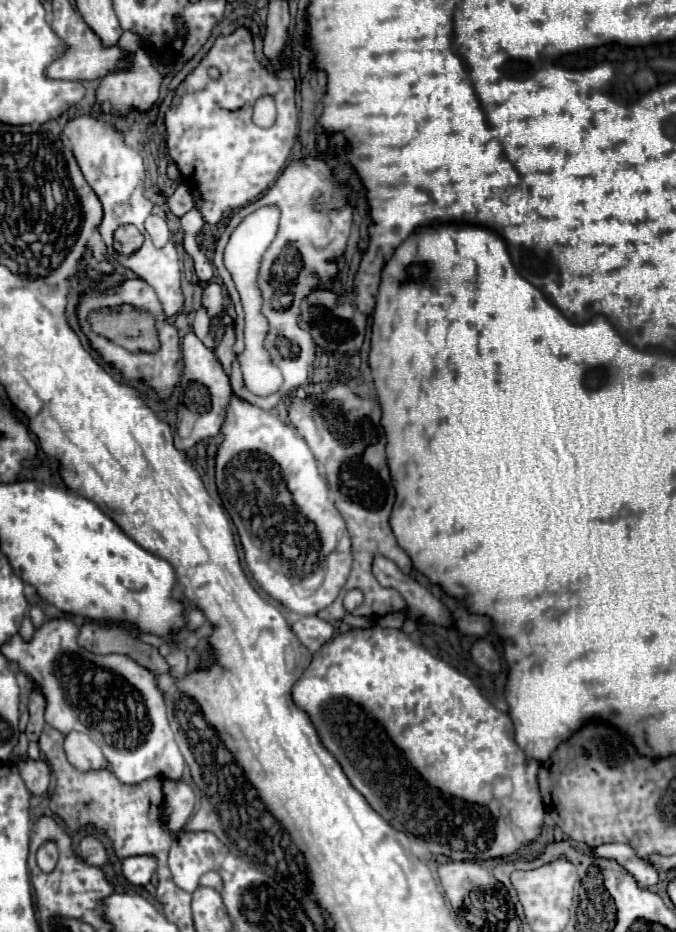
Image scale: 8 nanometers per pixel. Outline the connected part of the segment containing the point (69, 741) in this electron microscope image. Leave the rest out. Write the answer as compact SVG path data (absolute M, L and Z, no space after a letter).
M78 731L68 733L64 741L64 749L66 749L68 761L80 771L108 769L108 761L102 749L96 747L96 743L86 733L78 733Z

